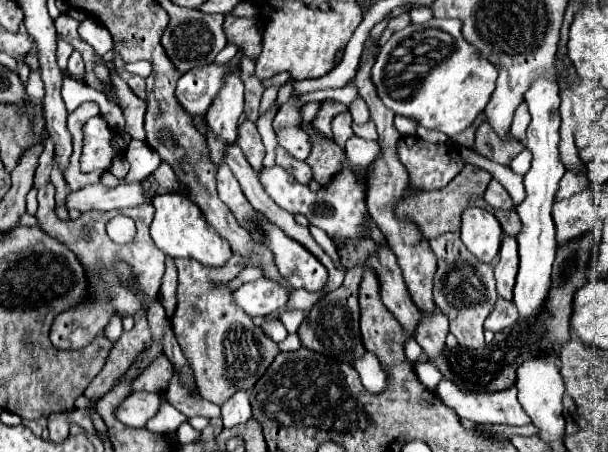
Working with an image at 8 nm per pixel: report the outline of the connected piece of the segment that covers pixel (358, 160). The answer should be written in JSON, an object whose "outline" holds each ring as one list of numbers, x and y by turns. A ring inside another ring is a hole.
{"outline":[[351,137,345,143,345,153,349,161,361,169,367,169,373,165,373,161,379,155,379,145,375,141,365,141,361,137]]}

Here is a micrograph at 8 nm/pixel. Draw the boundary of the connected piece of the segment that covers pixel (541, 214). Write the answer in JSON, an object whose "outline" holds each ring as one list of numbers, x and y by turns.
{"outline":[[535,81,533,89,529,89,525,97,529,111,531,111,531,125,527,129,527,143,525,147,533,153,533,163,529,173,525,175,525,189,527,197,521,205,517,205,517,213,521,217,521,231,517,235,519,243,519,275,513,289,513,303,519,309,519,321,525,317,533,317,537,309,541,309,541,301,545,301,545,293,549,291,549,277,551,265,555,259,557,239,555,239,555,223,553,223,553,203,559,191,559,181,565,173,565,167,559,157,559,87,551,81]]}

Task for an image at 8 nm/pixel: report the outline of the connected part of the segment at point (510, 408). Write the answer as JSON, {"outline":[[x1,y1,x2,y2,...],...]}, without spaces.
{"outline":[[441,379,437,389,439,399,451,407,459,417,469,417,477,423,507,423,529,425,529,415,517,399,517,389,505,389,501,393,463,393,447,379]]}

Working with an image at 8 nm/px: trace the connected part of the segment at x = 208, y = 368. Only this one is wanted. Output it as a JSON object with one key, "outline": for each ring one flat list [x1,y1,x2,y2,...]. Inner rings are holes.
{"outline":[[233,255,221,269,205,269,205,265,189,259,175,259,175,265,179,273,177,309,171,317,175,337,185,353,189,353,189,361,193,361,201,395,215,405,223,405,235,391,253,389,277,357,279,347,261,327,255,327,249,315,233,305,229,289,211,289,211,281,227,283,243,269,241,257],[195,299,197,305,193,303]]}

